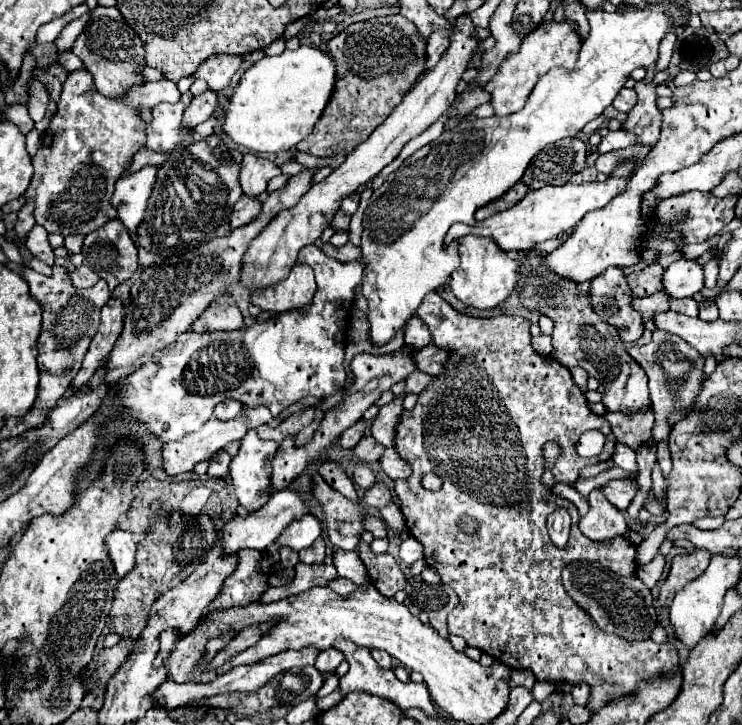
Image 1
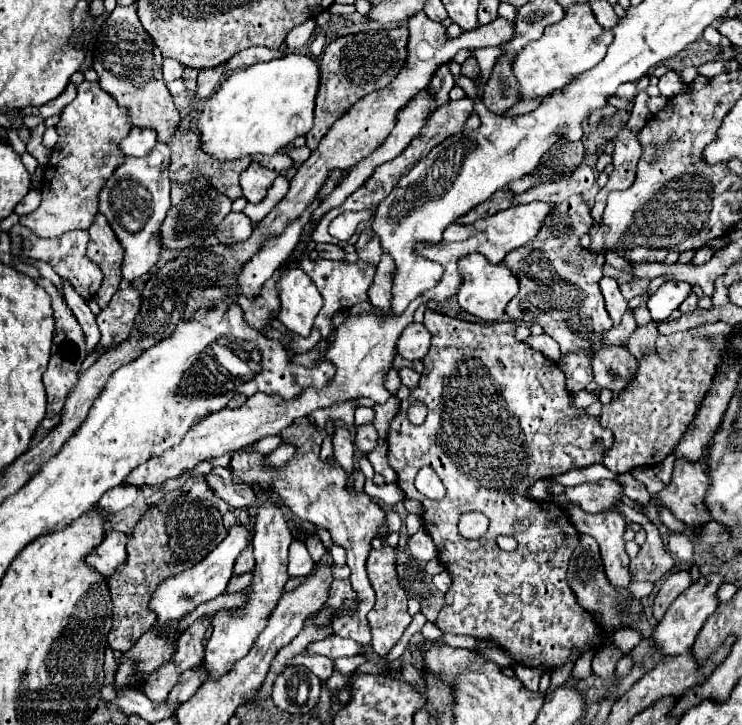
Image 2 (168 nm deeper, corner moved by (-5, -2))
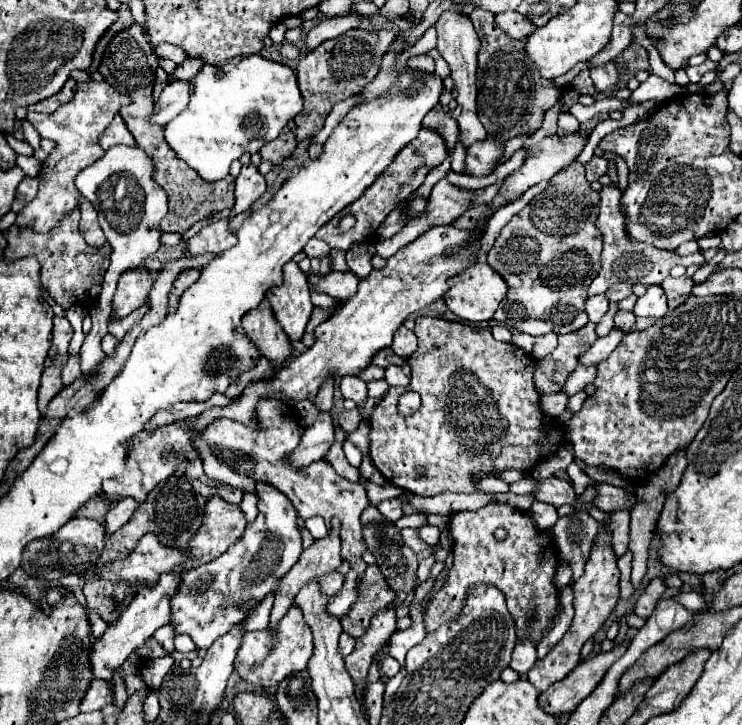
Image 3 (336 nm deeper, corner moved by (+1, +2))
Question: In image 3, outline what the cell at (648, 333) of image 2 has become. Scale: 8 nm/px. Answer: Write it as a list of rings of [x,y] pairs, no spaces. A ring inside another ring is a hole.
[[[619,310],[615,314],[615,326],[619,326],[623,332],[631,332],[635,326],[635,314],[633,312],[623,312]]]

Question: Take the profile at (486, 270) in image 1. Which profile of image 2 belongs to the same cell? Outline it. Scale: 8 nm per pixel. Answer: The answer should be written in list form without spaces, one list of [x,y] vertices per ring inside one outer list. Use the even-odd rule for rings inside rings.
[[[469,254],[461,260],[461,276],[463,276],[463,284],[457,292],[457,300],[459,306],[485,320],[485,322],[495,322],[503,316],[505,306],[509,304],[509,300],[519,292],[519,282],[517,278],[509,272],[509,268],[505,268],[505,264],[491,264],[485,260],[485,256],[481,254]]]

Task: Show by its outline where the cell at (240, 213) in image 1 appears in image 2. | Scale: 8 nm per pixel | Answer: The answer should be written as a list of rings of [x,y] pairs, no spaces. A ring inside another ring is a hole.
[[[231,212],[225,216],[225,220],[215,228],[213,236],[219,240],[219,244],[225,246],[233,246],[239,242],[249,240],[253,228],[251,228],[251,220],[243,214],[243,212]]]

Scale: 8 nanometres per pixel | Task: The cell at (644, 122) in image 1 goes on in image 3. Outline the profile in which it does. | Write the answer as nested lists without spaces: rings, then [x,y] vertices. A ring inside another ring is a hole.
[[[609,184],[609,186],[603,186],[599,190],[599,216],[597,216],[597,222],[595,226],[599,228],[599,232],[603,234],[603,254],[601,254],[601,272],[597,274],[597,278],[591,282],[587,294],[593,296],[593,294],[599,294],[599,292],[605,292],[609,286],[617,284],[617,282],[629,282],[629,284],[661,284],[667,276],[669,276],[669,270],[675,266],[675,264],[683,264],[685,268],[687,266],[707,266],[707,260],[701,252],[693,254],[693,256],[687,256],[687,258],[679,258],[675,256],[673,252],[667,252],[667,250],[659,250],[659,248],[653,248],[653,246],[647,246],[647,244],[635,244],[627,238],[625,234],[625,218],[623,214],[619,212],[619,198],[621,198],[621,190],[617,184]]]

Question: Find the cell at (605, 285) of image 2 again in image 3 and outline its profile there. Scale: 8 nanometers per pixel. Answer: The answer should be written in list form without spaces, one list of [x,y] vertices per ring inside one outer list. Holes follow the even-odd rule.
[[[605,294],[589,296],[585,308],[587,308],[587,316],[589,316],[589,320],[597,324],[597,322],[601,322],[601,318],[605,316],[605,312],[609,310],[609,300],[607,300]]]

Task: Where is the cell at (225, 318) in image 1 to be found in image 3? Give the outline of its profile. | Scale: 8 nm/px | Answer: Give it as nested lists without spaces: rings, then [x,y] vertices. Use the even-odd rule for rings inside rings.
[[[193,268],[179,274],[179,280],[175,280],[175,284],[173,284],[171,292],[169,292],[169,312],[175,312],[175,310],[177,310],[177,304],[179,304],[181,294],[183,294],[191,284],[195,284],[195,282],[199,280],[199,276],[201,276],[201,272],[199,272],[199,270],[193,270]]]

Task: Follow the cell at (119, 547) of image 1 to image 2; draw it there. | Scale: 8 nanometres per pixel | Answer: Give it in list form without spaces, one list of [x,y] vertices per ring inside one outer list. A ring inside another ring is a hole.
[[[107,528],[103,542],[97,548],[93,548],[93,552],[89,552],[89,556],[85,556],[85,560],[89,566],[97,568],[97,572],[101,572],[103,576],[109,576],[125,562],[125,558],[127,558],[125,544],[127,544],[125,534]]]

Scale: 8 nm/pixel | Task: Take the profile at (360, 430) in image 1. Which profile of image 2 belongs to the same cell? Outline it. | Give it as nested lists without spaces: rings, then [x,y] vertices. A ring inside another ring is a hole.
[[[335,428],[333,432],[333,456],[335,460],[347,470],[347,474],[353,472],[353,440],[347,428]]]

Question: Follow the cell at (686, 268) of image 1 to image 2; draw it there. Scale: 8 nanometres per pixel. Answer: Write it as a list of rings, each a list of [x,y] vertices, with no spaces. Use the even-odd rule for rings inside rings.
[[[663,282],[655,294],[649,296],[647,308],[651,312],[653,322],[667,320],[673,310],[689,296],[691,284],[685,282]]]

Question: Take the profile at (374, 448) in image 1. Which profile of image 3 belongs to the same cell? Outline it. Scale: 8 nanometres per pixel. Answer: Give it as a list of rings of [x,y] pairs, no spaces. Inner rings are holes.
[[[345,410],[345,412],[341,412],[341,416],[339,416],[339,426],[347,432],[347,434],[351,434],[351,432],[355,432],[357,428],[359,428],[359,422],[361,422],[361,414],[359,414],[359,410]]]

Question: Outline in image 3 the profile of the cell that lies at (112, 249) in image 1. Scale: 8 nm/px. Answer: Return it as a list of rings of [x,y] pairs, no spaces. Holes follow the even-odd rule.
[[[83,198],[79,210],[81,210],[81,224],[79,224],[79,228],[81,228],[81,234],[83,234],[85,242],[89,246],[101,248],[103,242],[105,242],[105,236],[103,236],[103,230],[99,226],[99,222],[97,222],[95,208],[91,208],[91,202]]]

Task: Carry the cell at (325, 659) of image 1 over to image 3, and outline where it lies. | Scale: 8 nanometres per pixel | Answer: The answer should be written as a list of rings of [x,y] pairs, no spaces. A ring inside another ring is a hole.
[[[293,606],[279,622],[275,636],[271,636],[269,630],[247,632],[247,636],[239,648],[239,656],[235,658],[235,670],[239,672],[239,676],[243,680],[257,684],[257,686],[263,686],[263,688],[269,688],[269,686],[277,686],[291,672],[307,670],[307,662],[311,658],[311,652],[313,652],[311,630],[307,628],[299,608]]]

